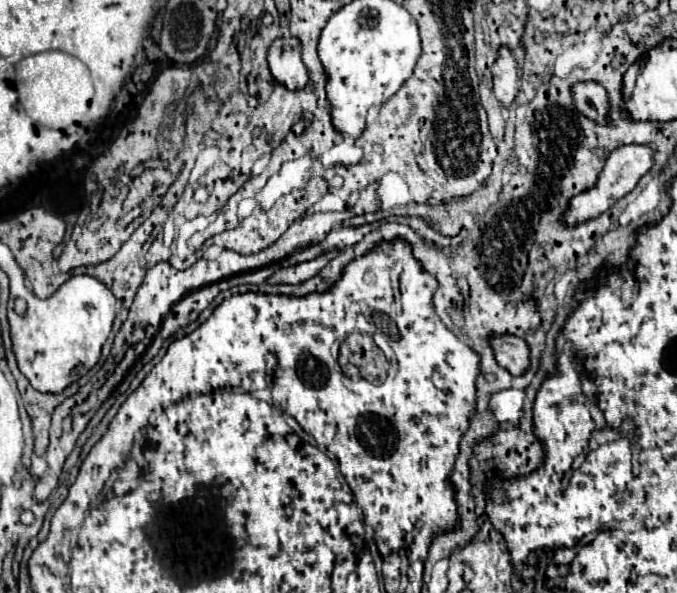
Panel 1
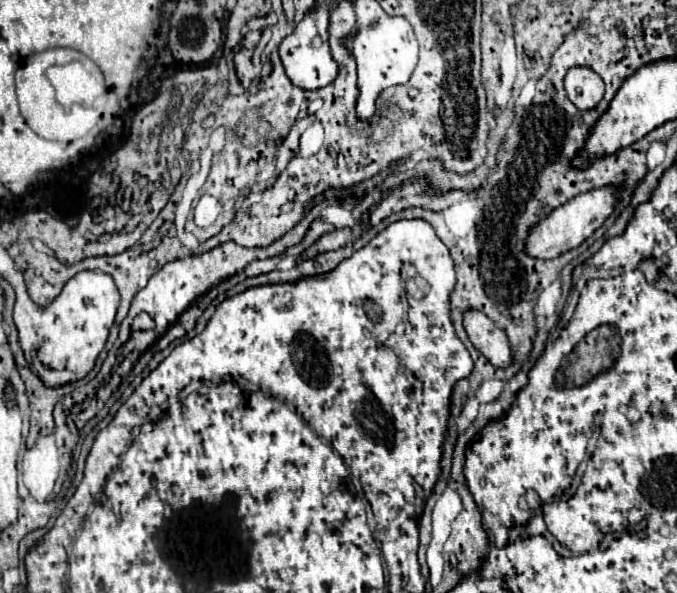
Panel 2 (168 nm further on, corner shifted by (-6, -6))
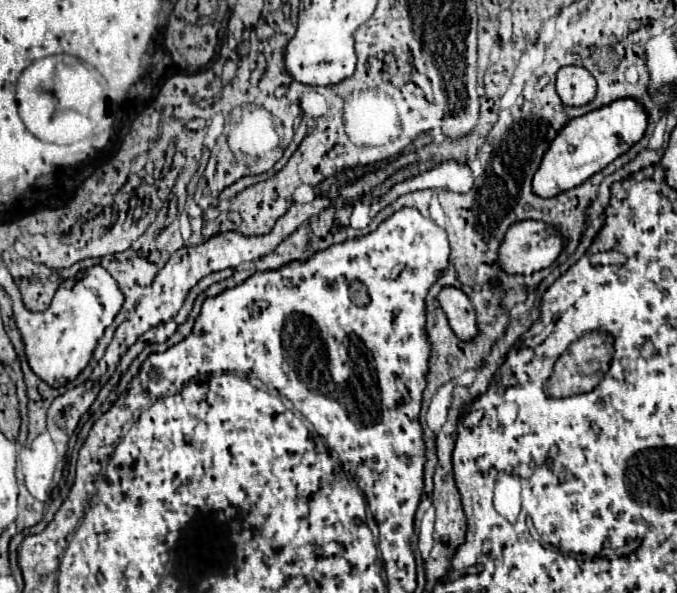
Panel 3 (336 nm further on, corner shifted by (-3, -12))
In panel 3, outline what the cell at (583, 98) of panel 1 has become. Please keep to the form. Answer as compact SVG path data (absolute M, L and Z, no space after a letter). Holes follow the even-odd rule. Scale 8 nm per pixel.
M562 66L556 74L556 90L566 106L584 106L596 96L596 80L582 66Z

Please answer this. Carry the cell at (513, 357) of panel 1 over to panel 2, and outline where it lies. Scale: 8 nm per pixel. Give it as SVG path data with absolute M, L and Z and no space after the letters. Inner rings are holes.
M467 312L465 314L465 330L471 344L497 368L507 368L513 362L513 346L509 346L507 334L495 326L485 314L481 312Z

